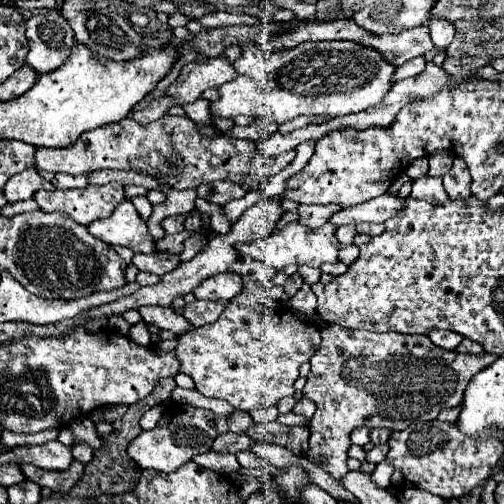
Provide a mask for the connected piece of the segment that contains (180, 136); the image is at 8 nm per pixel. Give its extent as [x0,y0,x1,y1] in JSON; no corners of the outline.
[35,116,295,192]

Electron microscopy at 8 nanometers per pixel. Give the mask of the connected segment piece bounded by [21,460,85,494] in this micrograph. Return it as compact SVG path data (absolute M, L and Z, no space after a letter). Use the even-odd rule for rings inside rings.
M77 460L65 472L41 470L41 468L33 466L33 464L23 464L21 466L27 480L37 482L41 488L51 488L53 492L61 492L61 494L67 494L79 482L79 478L83 476L83 468L85 466L81 462L77 462Z

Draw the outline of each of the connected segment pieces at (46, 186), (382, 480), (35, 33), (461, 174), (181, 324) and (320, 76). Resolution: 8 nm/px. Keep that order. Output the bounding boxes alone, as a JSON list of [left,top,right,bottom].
[[3,168,53,202],[371,462,393,488],[27,10,75,76],[443,156,471,200],[139,306,193,336],[211,42,397,124]]

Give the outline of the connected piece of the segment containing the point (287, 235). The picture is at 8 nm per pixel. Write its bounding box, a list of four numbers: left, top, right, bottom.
[237,222,339,270]

